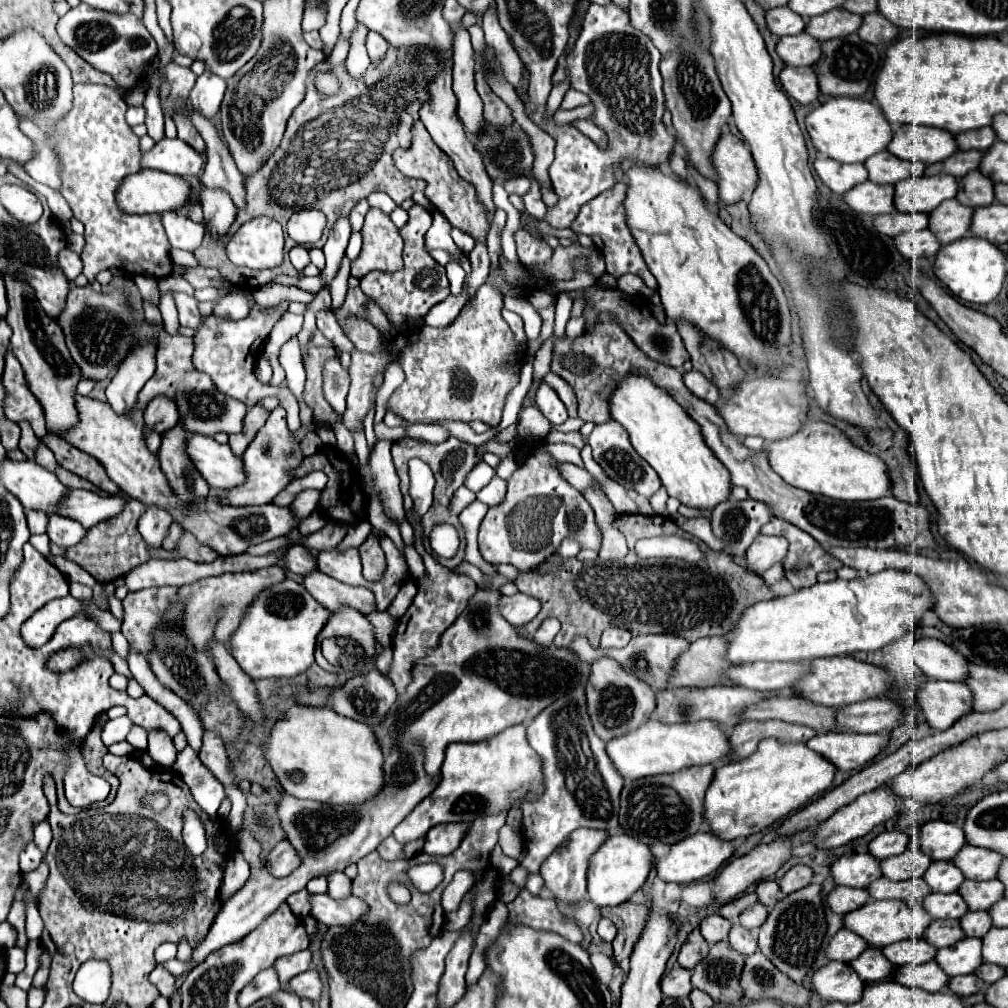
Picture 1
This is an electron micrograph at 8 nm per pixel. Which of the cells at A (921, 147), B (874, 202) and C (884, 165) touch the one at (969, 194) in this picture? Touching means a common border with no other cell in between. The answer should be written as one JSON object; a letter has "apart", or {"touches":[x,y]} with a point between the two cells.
{"A":"apart","B":"apart","C":"apart"}

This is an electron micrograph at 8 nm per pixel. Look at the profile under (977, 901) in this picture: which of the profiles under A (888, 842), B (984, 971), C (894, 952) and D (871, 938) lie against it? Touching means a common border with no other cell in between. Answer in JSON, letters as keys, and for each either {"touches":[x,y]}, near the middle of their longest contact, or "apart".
{"A":"apart","B":"apart","C":"apart","D":"apart"}

